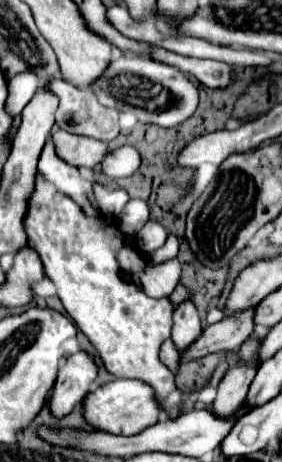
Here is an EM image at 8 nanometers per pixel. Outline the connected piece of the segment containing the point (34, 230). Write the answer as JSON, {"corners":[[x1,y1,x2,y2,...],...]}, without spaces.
{"corners":[[36,173,34,191,30,193,28,211,24,215,24,231,28,235,28,247,32,247,40,255,44,273,56,285,58,297,64,303,68,315,78,325,78,329,82,329,82,333,92,341,92,345,98,349,106,369,116,377,144,379,146,383,152,383,152,387,156,389,156,397,162,403,164,413,170,419,176,419,180,415,180,403,176,403,176,405,166,403,168,395,176,389,174,375,166,365,162,365,158,361,160,345,170,337,170,331,172,331,174,305,172,305,170,297,152,299,134,281,126,281,124,271,122,271,118,257,116,257,122,247,130,247,130,249,138,251,136,237,124,233,112,217,102,217,102,215,88,217,76,201,72,201,68,195,60,193,42,173]]}

